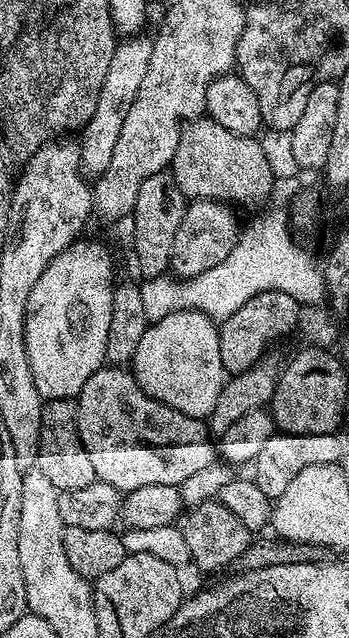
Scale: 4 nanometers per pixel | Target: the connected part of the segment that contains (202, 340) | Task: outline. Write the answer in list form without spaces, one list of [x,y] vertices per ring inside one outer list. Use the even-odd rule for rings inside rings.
[[[178,311],[161,317],[145,329],[145,337],[137,344],[137,353],[133,360],[133,374],[146,395],[169,405],[194,419],[203,419],[211,414],[217,403],[225,382],[225,372],[221,361],[219,327],[216,320],[200,311]]]

